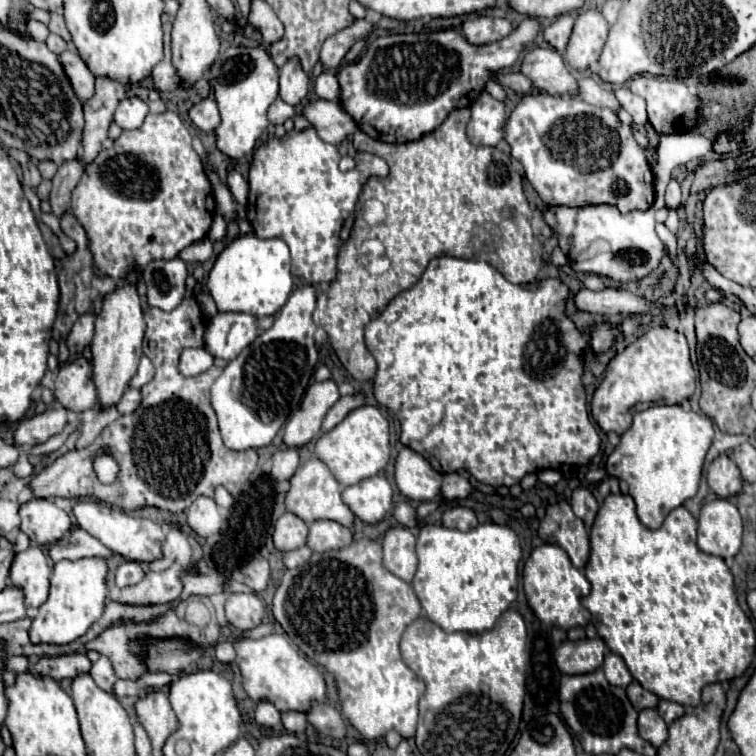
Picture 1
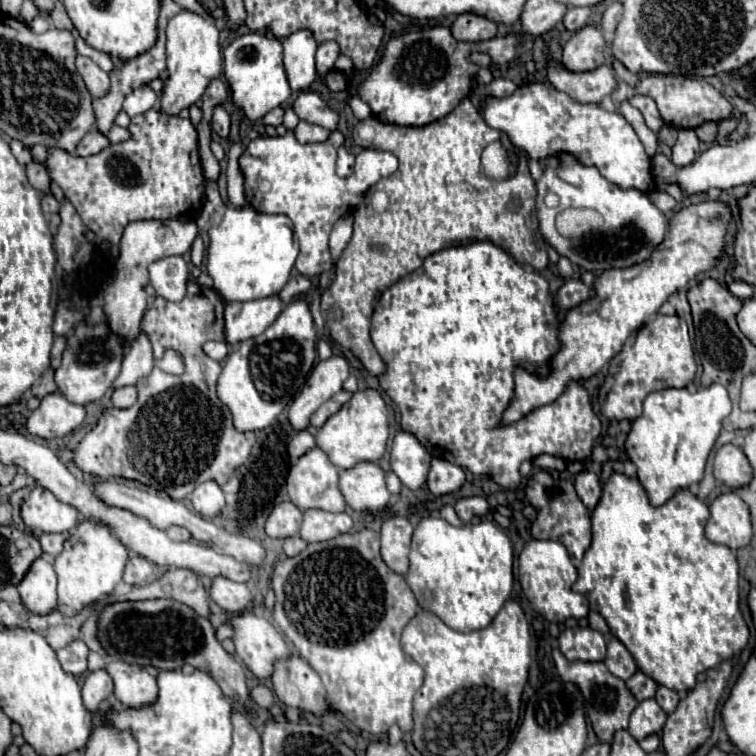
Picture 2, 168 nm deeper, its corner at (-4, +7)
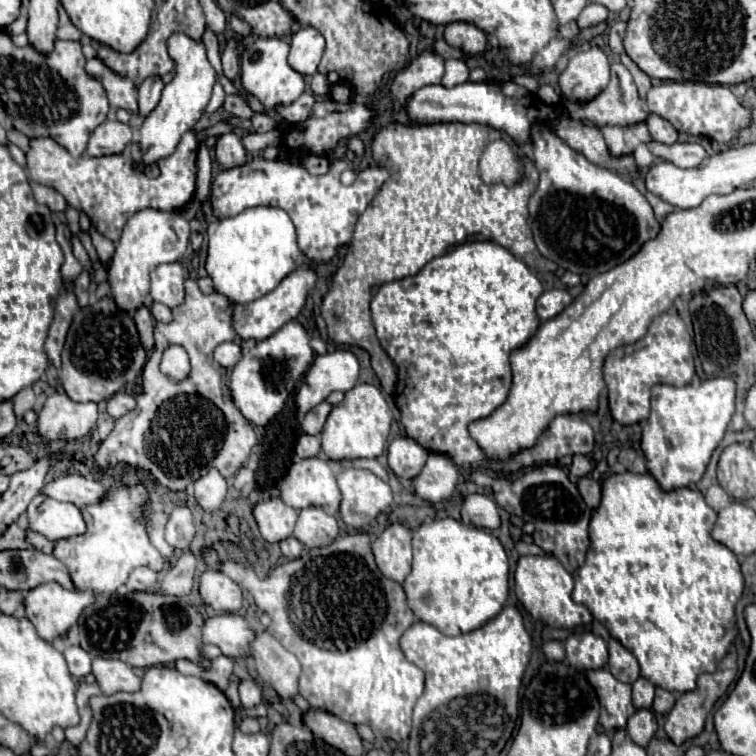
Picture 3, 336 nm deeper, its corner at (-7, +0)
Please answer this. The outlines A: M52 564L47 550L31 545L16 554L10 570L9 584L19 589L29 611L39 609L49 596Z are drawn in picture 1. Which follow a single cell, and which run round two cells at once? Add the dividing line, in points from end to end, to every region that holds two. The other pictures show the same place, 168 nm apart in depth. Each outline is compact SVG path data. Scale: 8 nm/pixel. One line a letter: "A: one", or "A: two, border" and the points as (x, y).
A: one

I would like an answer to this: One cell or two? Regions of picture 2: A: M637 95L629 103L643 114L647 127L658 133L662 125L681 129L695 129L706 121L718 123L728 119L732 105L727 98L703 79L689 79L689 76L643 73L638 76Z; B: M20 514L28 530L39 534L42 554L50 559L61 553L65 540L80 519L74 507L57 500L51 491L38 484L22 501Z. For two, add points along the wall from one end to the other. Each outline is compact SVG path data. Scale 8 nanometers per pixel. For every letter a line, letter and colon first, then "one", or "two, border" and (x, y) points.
A: two, border (638, 94), (647, 94), (652, 99), (664, 124)
B: two, border (69, 532), (45, 532), (39, 534)

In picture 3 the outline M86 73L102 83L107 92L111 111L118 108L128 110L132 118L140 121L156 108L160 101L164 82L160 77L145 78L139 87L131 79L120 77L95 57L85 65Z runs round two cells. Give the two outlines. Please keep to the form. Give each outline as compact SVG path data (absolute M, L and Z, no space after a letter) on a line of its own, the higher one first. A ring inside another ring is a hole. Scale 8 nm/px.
M95 57L88 60L85 65L86 73L102 83L107 92L111 111L118 108L128 110L132 118L139 117L139 87L131 79L120 77L119 74L108 69L108 66Z
M149 77L142 81L139 86L139 117L142 121L147 118L148 114L156 108L158 101L160 101L164 82L160 77Z

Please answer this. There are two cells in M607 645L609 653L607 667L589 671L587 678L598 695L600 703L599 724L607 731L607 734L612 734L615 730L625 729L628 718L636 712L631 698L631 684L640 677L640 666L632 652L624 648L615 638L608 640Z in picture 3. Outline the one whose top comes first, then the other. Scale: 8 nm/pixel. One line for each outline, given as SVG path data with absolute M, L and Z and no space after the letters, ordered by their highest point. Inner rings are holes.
M615 638L608 640L607 645L609 653L608 669L618 680L630 685L633 684L640 677L640 666L637 658Z
M608 667L591 670L587 678L600 703L599 724L607 734L625 729L628 718L636 712L632 702L632 685L615 678Z

